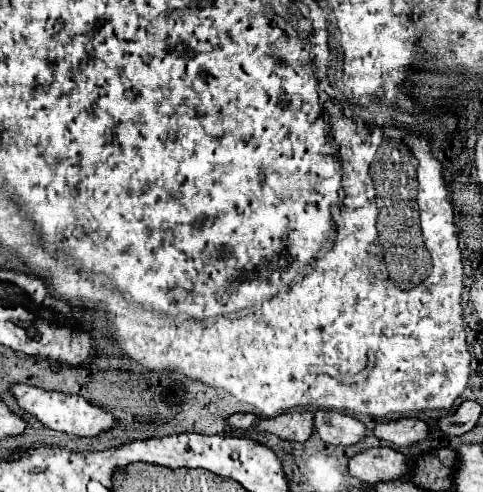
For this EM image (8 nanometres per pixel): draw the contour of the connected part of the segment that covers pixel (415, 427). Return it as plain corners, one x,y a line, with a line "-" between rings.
410,417
378,423
374,433
378,439
384,439
384,441
394,443
398,447
410,447
410,445
420,443
430,437
428,425
420,419
410,419

